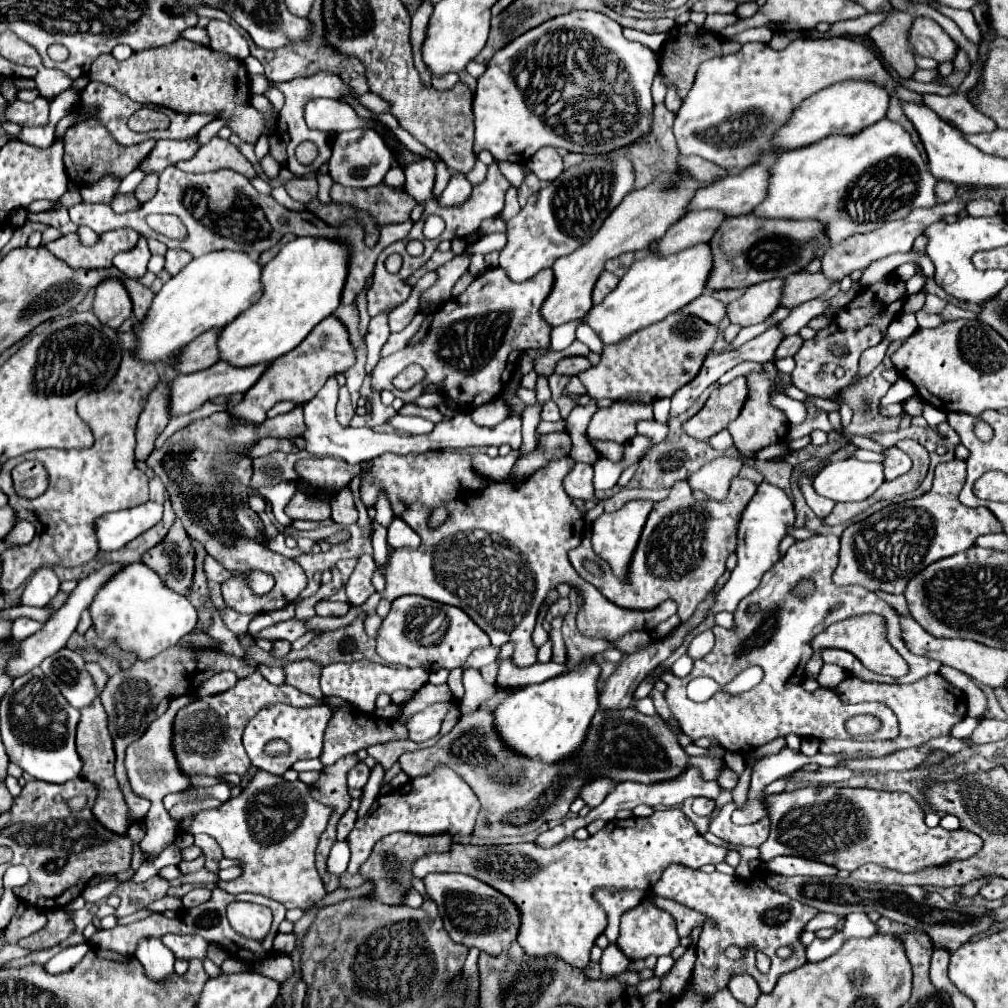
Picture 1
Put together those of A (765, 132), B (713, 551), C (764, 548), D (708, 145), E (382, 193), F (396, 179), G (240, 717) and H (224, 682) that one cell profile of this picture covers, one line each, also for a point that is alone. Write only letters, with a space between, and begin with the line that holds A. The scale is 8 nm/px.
A D
B
C
E
F
G
H

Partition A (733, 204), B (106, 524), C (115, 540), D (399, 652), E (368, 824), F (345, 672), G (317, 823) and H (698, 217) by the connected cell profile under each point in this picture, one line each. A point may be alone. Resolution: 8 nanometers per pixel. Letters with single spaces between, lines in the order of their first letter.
A
B C
D
E
F
G
H

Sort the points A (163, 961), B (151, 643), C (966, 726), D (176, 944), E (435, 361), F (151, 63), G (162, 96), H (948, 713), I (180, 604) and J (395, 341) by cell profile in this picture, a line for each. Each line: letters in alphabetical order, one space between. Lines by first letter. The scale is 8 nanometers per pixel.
A
B I
C
D
E
F G
H
J

